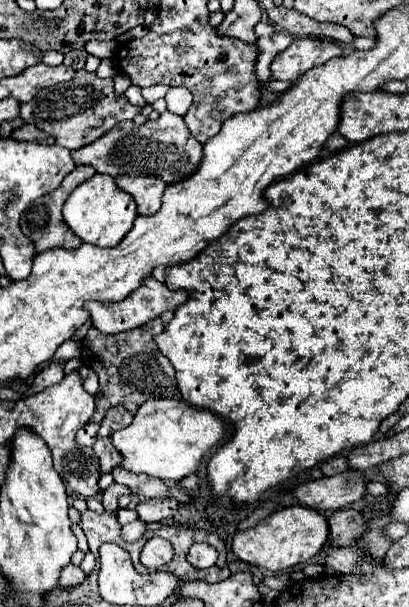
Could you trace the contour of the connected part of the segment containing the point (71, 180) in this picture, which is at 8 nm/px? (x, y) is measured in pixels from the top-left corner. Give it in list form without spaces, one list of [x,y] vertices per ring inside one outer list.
[[[79,164],[75,166],[75,170],[71,174],[67,174],[61,182],[61,186],[41,198],[37,198],[31,208],[25,212],[25,216],[21,216],[21,228],[27,236],[31,236],[31,240],[35,242],[35,248],[37,252],[43,252],[43,250],[49,250],[49,248],[77,248],[81,244],[81,238],[77,238],[77,234],[73,234],[73,230],[65,224],[63,216],[61,216],[61,208],[63,208],[63,202],[65,198],[71,194],[71,190],[75,190],[83,180],[91,178],[95,174],[95,168],[93,166],[85,166],[85,164]]]

